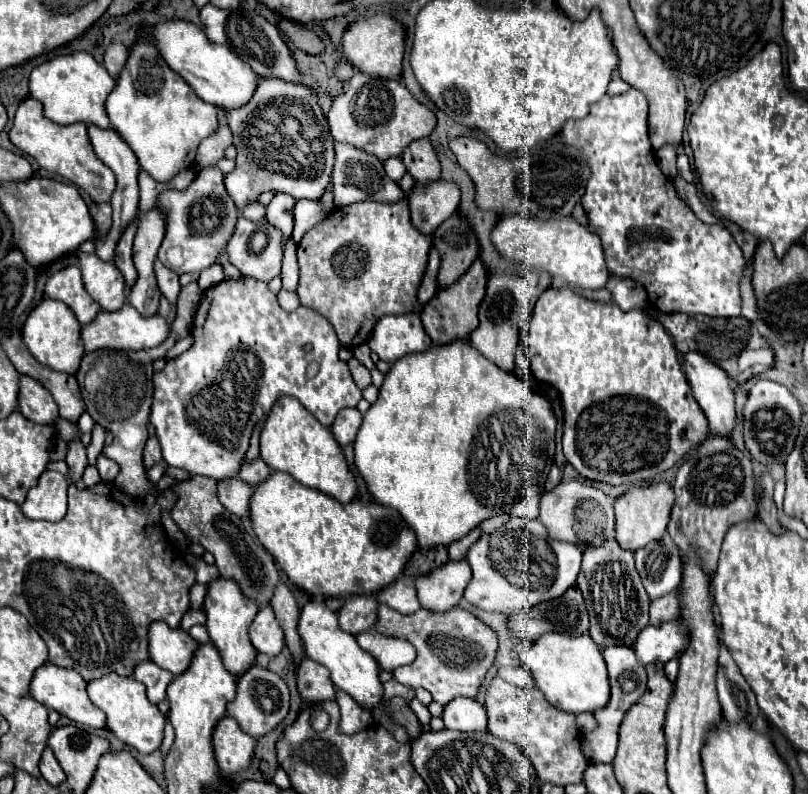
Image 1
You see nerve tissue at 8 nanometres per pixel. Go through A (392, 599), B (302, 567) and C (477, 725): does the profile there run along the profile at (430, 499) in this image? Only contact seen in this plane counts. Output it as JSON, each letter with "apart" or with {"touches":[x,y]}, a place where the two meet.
{"A":"apart","B":{"touches":[401,517]},"C":"apart"}

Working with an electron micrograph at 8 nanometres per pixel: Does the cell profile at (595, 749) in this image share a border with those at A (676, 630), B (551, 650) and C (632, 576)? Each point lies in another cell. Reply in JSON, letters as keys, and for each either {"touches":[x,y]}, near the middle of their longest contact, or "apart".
{"A":{"touches":[636,658]},"B":{"touches":[608,681]},"C":{"touches":[617,645]}}

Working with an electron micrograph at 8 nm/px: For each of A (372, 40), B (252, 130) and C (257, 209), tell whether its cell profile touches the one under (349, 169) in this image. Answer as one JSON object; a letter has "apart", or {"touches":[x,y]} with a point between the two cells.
{"A":"apart","B":{"touches":[334,162]},"C":"apart"}

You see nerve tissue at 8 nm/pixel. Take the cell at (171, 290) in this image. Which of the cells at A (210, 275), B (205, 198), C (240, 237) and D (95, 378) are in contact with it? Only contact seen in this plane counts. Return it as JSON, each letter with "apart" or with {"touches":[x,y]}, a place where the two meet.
{"A":"apart","B":{"touches":[167,267]},"C":"apart","D":{"touches":[177,296]}}

